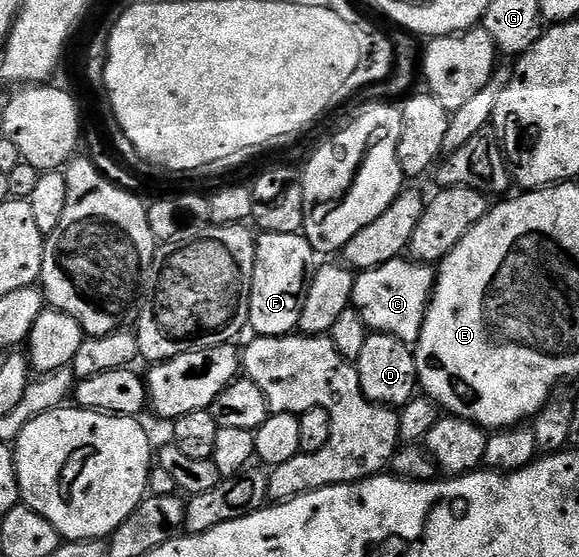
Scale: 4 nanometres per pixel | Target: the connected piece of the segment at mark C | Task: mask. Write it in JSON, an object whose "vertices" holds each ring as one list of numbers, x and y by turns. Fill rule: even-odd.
{"vertices":[[409,258,384,262,384,266,376,266,372,270,355,275,350,303,371,333,383,332,413,346,418,343,420,330,424,326,435,279,436,272,433,267,419,264]]}

